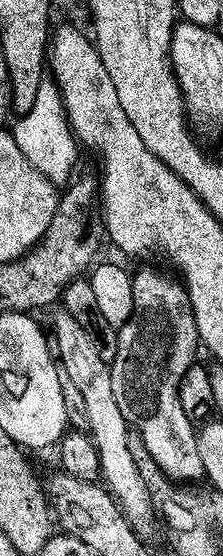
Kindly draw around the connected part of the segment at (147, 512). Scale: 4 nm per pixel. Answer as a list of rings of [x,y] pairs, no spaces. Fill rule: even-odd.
[[[58,309],[54,315],[52,345],[56,350],[61,374],[70,378],[84,397],[85,406],[88,408],[88,431],[100,453],[101,478],[108,486],[110,494],[117,499],[130,524],[136,529],[143,529],[142,527],[148,526],[156,519],[156,512],[136,462],[128,453],[131,432],[128,430],[124,413],[120,413],[120,405],[116,405],[116,396],[112,393],[110,365],[100,358],[95,343],[90,340],[88,333],[84,333],[84,329],[80,329],[76,317],[72,317],[72,313],[65,309]]]

